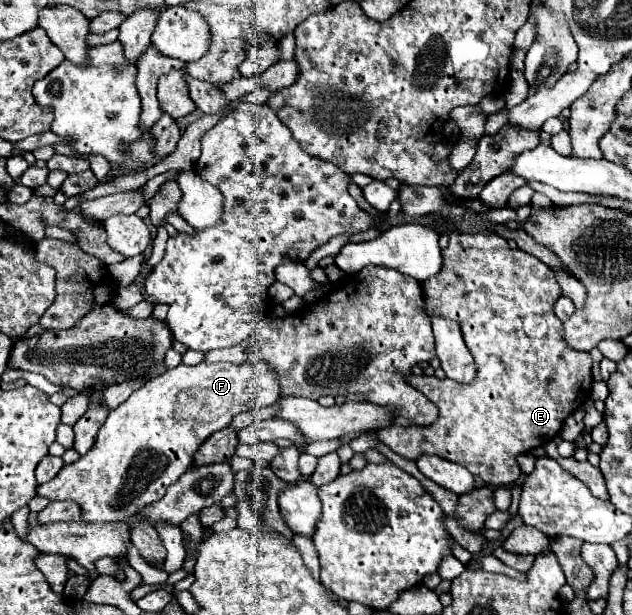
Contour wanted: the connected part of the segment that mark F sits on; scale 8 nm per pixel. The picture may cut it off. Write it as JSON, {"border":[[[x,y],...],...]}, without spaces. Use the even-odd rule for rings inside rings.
{"border":[[[258,359],[258,361],[254,361],[254,363],[246,363],[246,365],[236,365],[236,363],[206,363],[206,361],[202,361],[202,363],[198,363],[198,365],[184,365],[184,363],[180,363],[178,367],[166,371],[166,373],[162,373],[160,377],[156,377],[156,379],[148,381],[146,385],[142,385],[142,387],[140,387],[138,391],[134,391],[120,407],[112,409],[110,415],[108,415],[108,419],[106,419],[106,423],[104,423],[102,429],[98,431],[98,439],[96,439],[94,447],[92,447],[86,455],[82,455],[76,463],[64,465],[62,471],[60,471],[52,481],[40,485],[40,487],[38,487],[38,495],[46,497],[46,499],[50,499],[50,501],[66,501],[66,499],[76,501],[76,503],[82,507],[82,521],[88,521],[88,523],[94,523],[94,521],[126,521],[126,519],[130,519],[132,515],[136,515],[144,505],[150,505],[150,503],[162,499],[164,491],[166,491],[172,483],[176,483],[178,475],[182,475],[182,473],[192,465],[194,453],[198,451],[198,447],[200,447],[212,433],[216,433],[216,431],[220,431],[220,429],[226,429],[226,427],[230,425],[230,421],[232,421],[238,413],[244,413],[244,411],[248,411],[250,407],[268,407],[268,405],[272,405],[280,395],[282,395],[282,391],[280,391],[280,387],[278,387],[276,373],[274,373],[274,369],[272,369],[266,361],[262,361],[262,359]]]}

